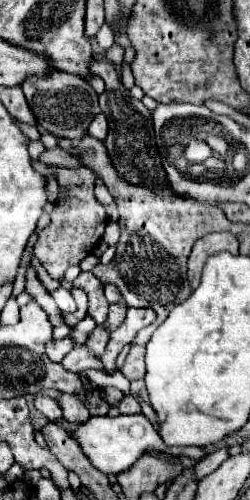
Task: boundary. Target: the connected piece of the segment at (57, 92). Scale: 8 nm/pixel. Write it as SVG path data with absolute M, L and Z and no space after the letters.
M52 70L48 76L30 76L22 82L24 96L38 120L38 124L58 138L82 138L88 136L88 126L94 116L100 114L98 94L92 86L74 74Z

